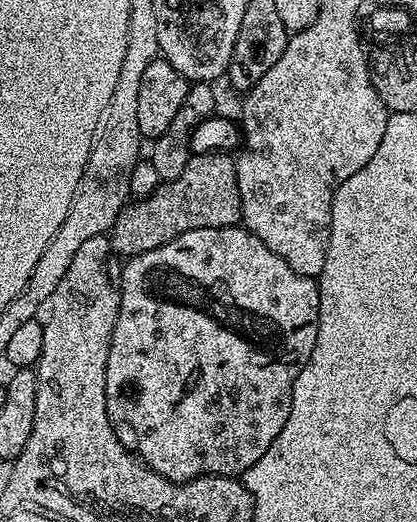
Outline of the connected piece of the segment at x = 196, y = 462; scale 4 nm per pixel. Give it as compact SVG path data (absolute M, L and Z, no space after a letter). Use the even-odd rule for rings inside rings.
M221 226L220 228L196 228L192 232L184 232L176 236L168 244L160 248L152 248L152 252L136 254L125 263L120 274L118 292L118 319L112 332L108 364L106 365L106 393L114 396L125 386L138 389L138 399L134 402L134 415L130 422L134 425L134 438L138 441L136 454L149 469L155 470L173 482L190 482L201 474L223 474L225 478L240 476L280 436L280 428L284 428L284 420L288 420L288 412L292 408L292 388L296 376L308 364L312 352L316 348L316 332L320 316L320 292L318 283L308 276L300 276L268 244L264 244L255 234L237 226Z

